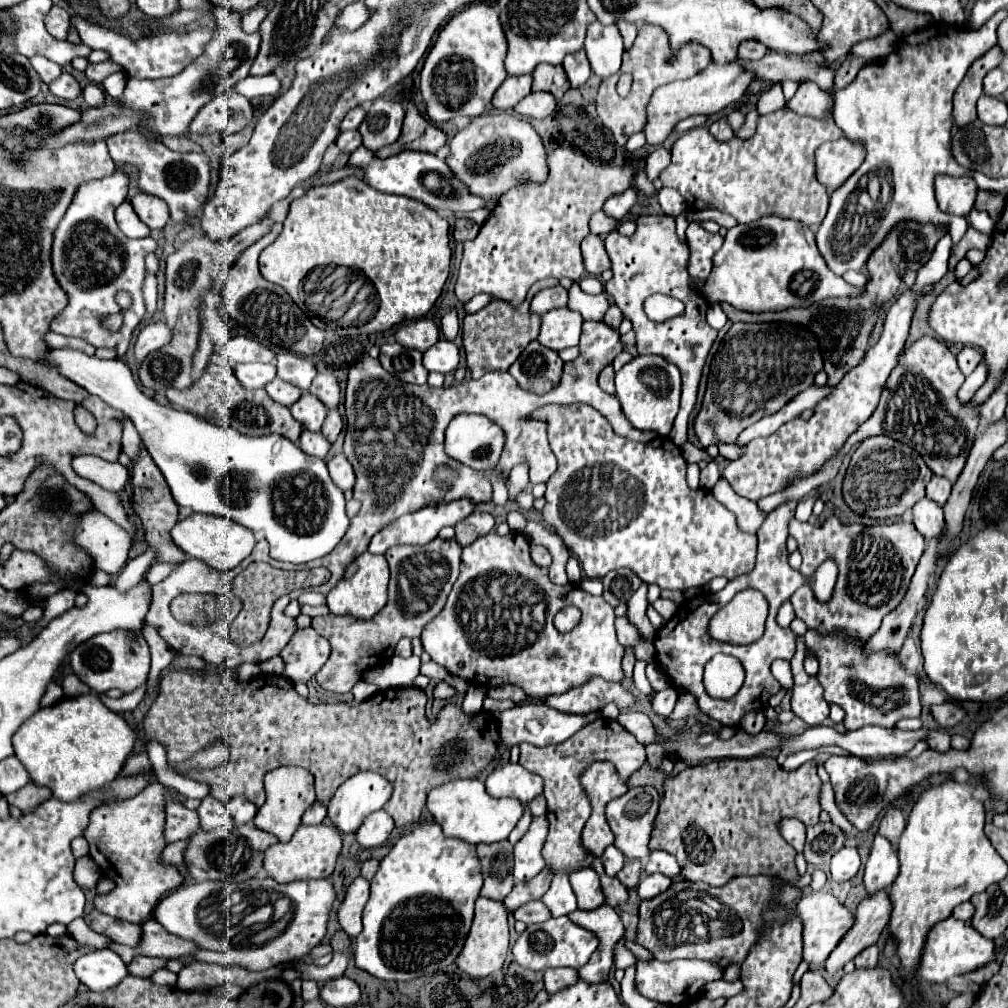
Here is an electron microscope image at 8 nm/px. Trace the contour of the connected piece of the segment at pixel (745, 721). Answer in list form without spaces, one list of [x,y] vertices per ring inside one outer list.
[[[763,710],[750,711],[740,721],[740,726],[749,734],[755,735],[763,730],[766,717]]]

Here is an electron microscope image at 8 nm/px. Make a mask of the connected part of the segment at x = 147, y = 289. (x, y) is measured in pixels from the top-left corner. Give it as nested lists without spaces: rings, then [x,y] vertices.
[[[147,276],[145,282],[143,282],[143,300],[145,300],[145,316],[141,320],[141,324],[145,324],[145,320],[153,318],[155,316],[155,310],[157,310],[157,280],[155,276]]]

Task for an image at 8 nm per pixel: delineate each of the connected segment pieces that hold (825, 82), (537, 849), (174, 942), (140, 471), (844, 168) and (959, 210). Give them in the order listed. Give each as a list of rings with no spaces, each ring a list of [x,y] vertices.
[[[769,52],[763,60],[757,60],[755,64],[735,60],[737,64],[747,64],[747,68],[755,68],[763,80],[755,80],[753,84],[753,94],[763,92],[767,86],[793,80],[797,84],[801,82],[815,82],[823,92],[831,94],[833,92],[833,80],[835,80],[835,70],[829,68],[825,62],[813,62],[805,60],[799,56],[787,56],[779,52]]]
[[[545,816],[533,818],[529,832],[515,844],[515,864],[513,864],[515,880],[527,882],[545,868],[541,848],[543,848],[543,840],[547,838],[548,826]]]
[[[147,920],[143,924],[143,938],[137,948],[127,948],[123,944],[111,944],[111,950],[117,952],[125,964],[133,960],[133,956],[163,956],[163,958],[189,958],[199,946],[191,940],[169,934],[157,920]]]
[[[141,450],[139,456],[133,460],[133,470],[131,470],[131,486],[133,486],[133,510],[135,514],[141,518],[145,532],[145,538],[149,542],[149,546],[157,548],[157,560],[161,562],[171,562],[171,564],[179,564],[183,560],[187,560],[185,552],[175,546],[175,542],[171,540],[169,532],[177,522],[177,512],[179,506],[175,504],[167,482],[163,480],[163,474],[159,472],[159,468],[155,468],[155,462],[151,460],[147,450]]]
[[[839,138],[825,142],[817,150],[817,176],[821,184],[835,190],[839,188],[865,160],[865,148],[861,142]]]
[[[937,176],[935,196],[937,196],[939,210],[947,214],[967,216],[977,198],[977,184],[969,176],[961,176],[961,178]]]

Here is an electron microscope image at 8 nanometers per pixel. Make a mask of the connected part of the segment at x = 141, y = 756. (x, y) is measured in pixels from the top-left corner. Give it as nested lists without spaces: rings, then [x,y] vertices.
[[[141,750],[141,752],[135,752],[133,756],[127,758],[121,774],[123,774],[123,776],[129,776],[129,774],[137,774],[137,772],[147,772],[149,768],[151,768],[151,764],[149,764],[149,760],[147,760],[147,752]]]

